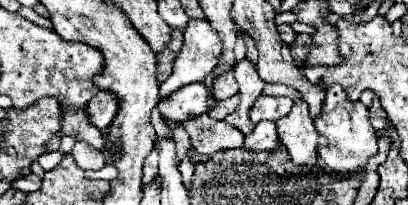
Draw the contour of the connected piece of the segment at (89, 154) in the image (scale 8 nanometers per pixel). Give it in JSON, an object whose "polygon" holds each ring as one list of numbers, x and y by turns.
{"polygon":[[81,141,75,143,71,155,73,155,75,163,81,165,83,169,97,169,99,167,99,157,97,157,97,153,93,149,89,149,87,143,81,143]]}

